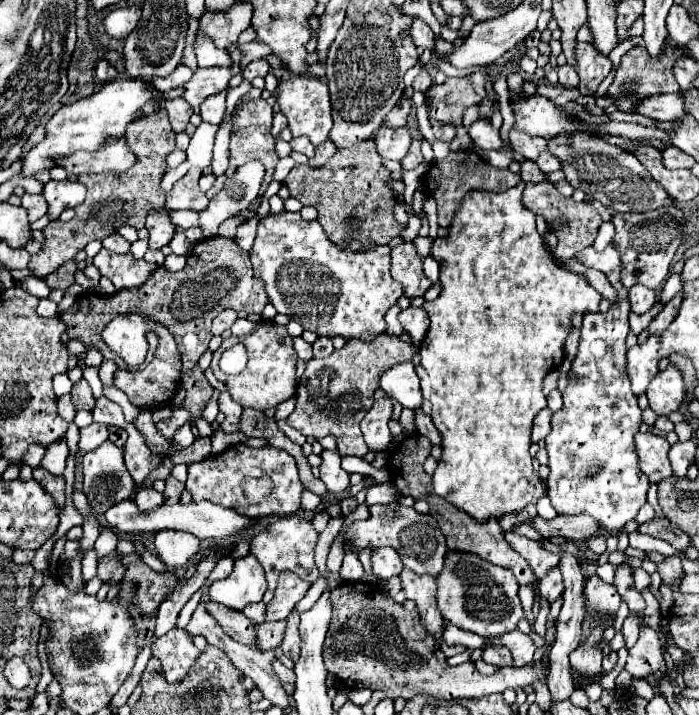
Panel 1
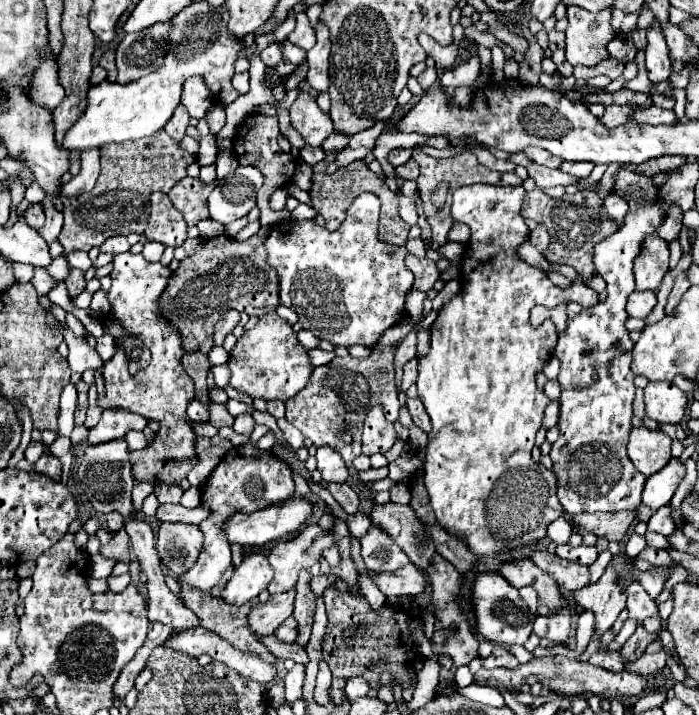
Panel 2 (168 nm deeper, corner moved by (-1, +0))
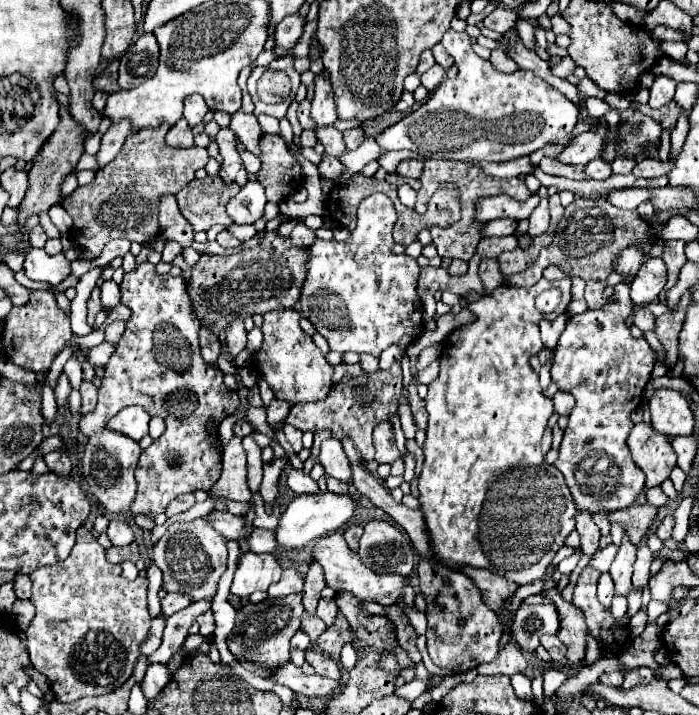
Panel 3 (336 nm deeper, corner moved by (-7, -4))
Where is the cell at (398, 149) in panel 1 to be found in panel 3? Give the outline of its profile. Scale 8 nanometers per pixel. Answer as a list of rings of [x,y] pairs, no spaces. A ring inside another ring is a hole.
[[[404,160],[404,162],[398,164],[396,174],[408,176],[408,178],[420,178],[422,168],[424,168],[424,160]]]

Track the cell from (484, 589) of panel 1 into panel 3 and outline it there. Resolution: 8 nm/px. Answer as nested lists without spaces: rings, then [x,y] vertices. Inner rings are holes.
[[[522,602],[514,616],[512,640],[526,652],[534,652],[540,646],[542,634],[556,634],[560,630],[560,618],[554,604],[528,606]]]

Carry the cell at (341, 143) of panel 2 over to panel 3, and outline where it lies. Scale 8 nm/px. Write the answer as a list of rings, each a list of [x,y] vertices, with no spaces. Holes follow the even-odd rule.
[[[354,128],[354,130],[346,130],[344,132],[344,142],[346,142],[346,148],[348,150],[356,150],[364,140],[364,132],[362,128]]]

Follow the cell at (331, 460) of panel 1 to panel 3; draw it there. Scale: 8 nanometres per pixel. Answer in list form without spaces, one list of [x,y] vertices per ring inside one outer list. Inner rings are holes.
[[[336,438],[324,440],[320,444],[318,462],[324,466],[328,476],[332,476],[336,480],[342,480],[342,482],[352,480],[352,470],[350,470],[350,464],[348,464],[348,458],[346,458],[346,454],[342,450],[340,440],[336,440]]]

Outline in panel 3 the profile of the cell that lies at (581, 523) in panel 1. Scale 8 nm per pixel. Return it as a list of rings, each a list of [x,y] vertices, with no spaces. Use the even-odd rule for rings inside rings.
[[[648,502],[640,504],[640,506],[634,504],[634,506],[628,506],[624,510],[610,512],[610,522],[622,522],[632,544],[640,544],[640,540],[648,534],[656,514],[658,514],[658,508],[648,504]]]

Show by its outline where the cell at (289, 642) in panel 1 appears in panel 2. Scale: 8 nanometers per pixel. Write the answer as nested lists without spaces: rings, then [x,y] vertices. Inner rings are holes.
[[[308,570],[300,572],[300,578],[296,582],[296,602],[294,602],[294,618],[298,622],[298,636],[296,636],[296,644],[306,646],[308,638],[310,638],[310,630],[312,630],[312,616],[316,610],[316,596],[310,588],[310,580],[312,574]]]

